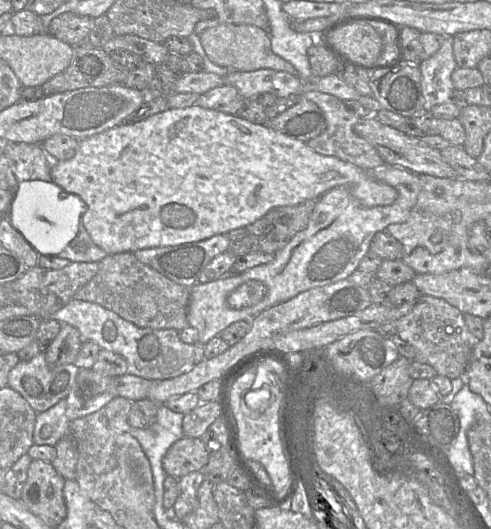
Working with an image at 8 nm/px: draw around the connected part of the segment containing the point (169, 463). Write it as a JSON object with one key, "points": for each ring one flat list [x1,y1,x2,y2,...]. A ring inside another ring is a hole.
{"points":[[183,436,166,451,162,466,166,475,182,478,192,472,202,471,210,454,201,438]]}

